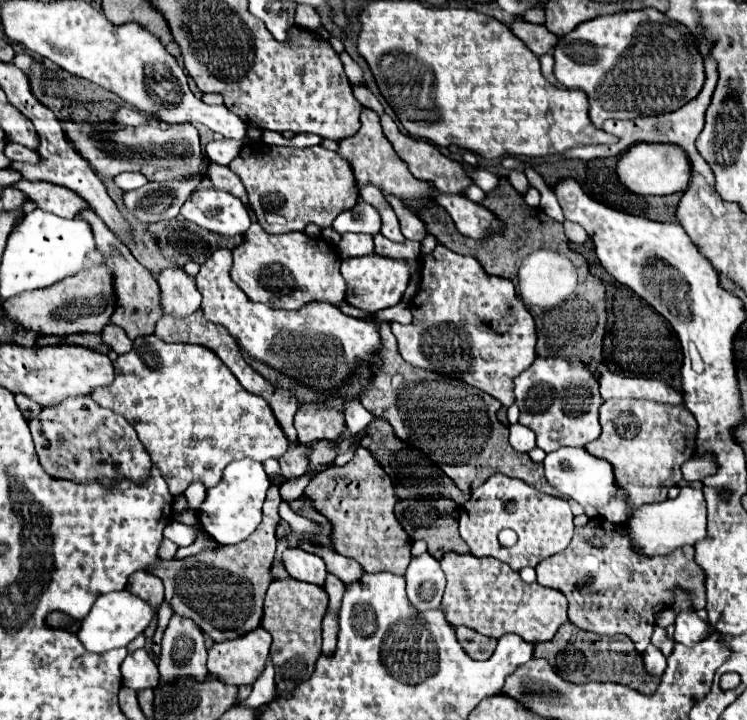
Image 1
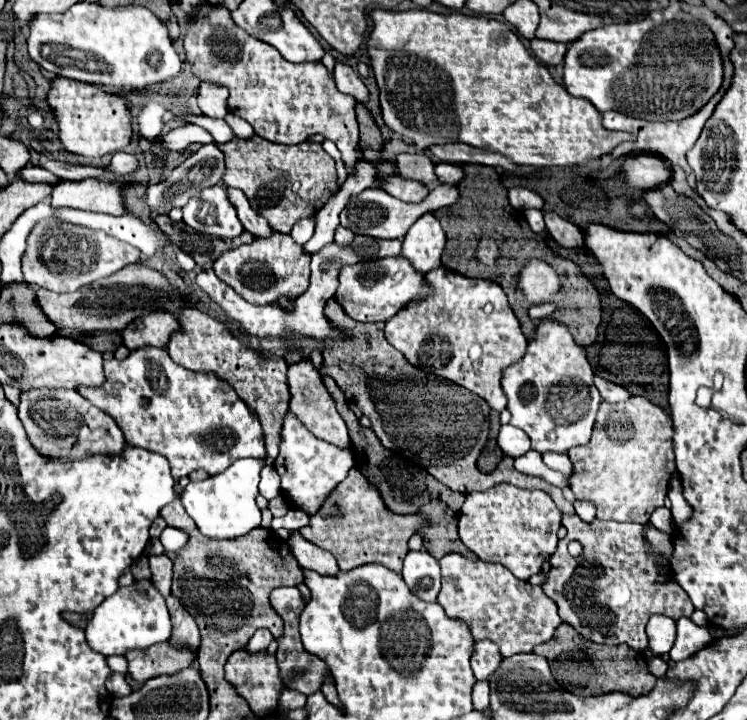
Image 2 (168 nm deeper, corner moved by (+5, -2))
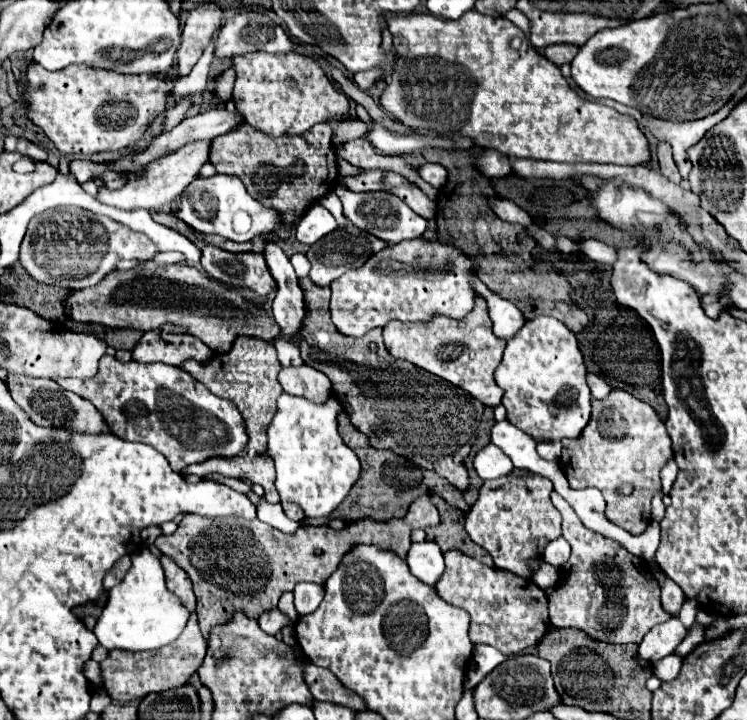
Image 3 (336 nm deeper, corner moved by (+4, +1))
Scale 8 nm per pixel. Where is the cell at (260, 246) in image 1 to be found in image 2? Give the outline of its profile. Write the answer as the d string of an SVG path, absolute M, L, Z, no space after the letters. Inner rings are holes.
M272 233L270 237L254 237L252 243L222 253L214 261L216 275L242 295L252 305L278 303L280 297L296 299L310 285L310 253L302 245L294 243L290 235Z

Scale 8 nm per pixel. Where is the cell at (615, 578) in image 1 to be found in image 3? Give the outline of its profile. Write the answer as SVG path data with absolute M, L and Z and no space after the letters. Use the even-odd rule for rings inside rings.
M555 490L551 492L551 500L563 516L563 538L571 544L571 556L569 556L567 564L563 564L559 568L559 576L561 576L559 588L555 590L555 594L549 596L549 622L555 628L583 630L583 632L591 634L591 638L603 640L603 642L613 642L613 644L635 642L635 644L639 644L643 640L643 636L653 626L663 624L671 618L661 608L661 600L659 600L661 588L659 588L657 580L653 578L649 566L645 564L643 558L635 558L633 554L629 554L619 542L615 542L615 540L611 540L611 538L607 538L599 532L593 532L593 530L585 528L583 522L579 520L579 516L575 514L575 510Z

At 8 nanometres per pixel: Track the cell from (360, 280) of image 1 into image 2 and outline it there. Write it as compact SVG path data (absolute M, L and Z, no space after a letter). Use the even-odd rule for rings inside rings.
M384 257L362 261L356 265L344 265L340 269L340 287L336 291L336 301L344 307L344 311L362 323L388 321L402 307L406 307L414 299L422 299L428 295L424 285L424 275L416 273L406 257Z

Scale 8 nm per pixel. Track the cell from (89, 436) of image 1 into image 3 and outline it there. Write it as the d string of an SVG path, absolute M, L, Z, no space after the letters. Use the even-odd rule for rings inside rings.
M7 374L7 388L13 400L23 408L23 412L29 414L31 420L39 426L67 426L67 428L75 428L81 432L89 432L89 434L101 434L105 430L105 422L99 410L91 406L91 402L83 402L83 398L63 390L53 380L31 378L23 374Z

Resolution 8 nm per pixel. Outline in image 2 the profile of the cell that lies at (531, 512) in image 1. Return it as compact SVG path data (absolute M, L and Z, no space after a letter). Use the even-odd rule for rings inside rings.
M498 483L486 491L466 495L466 501L460 509L458 533L462 543L476 553L482 561L502 563L518 579L528 579L538 573L544 561L554 553L558 545L562 513L554 505L548 493L528 491L514 487L510 483Z

